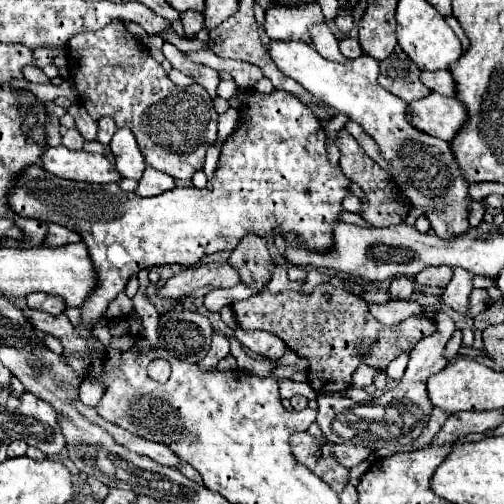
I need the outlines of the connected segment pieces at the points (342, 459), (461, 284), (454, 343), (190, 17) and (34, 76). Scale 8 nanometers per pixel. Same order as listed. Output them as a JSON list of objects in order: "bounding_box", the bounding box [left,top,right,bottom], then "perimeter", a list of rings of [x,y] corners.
[{"bounding_box":[332,444,370,468],"perimeter":[[[342,444],[342,446],[334,446],[332,454],[344,468],[352,468],[352,466],[364,462],[370,456],[370,450],[366,450],[364,446],[354,446],[354,444],[346,446],[346,444]]]},{"bounding_box":[442,270,474,314],"perimeter":[[[452,270],[452,280],[442,294],[444,304],[448,304],[458,314],[466,314],[470,308],[470,292],[474,288],[472,278],[474,274],[468,274],[468,270]]]},{"bounding_box":[446,330,462,360],"perimeter":[[[456,330],[456,332],[452,334],[452,338],[448,340],[448,344],[446,344],[446,358],[450,360],[454,354],[458,354],[460,346],[462,346],[462,332]]]},{"bounding_box":[180,10,204,38],"perimeter":[[[194,10],[182,12],[180,14],[180,22],[182,22],[184,32],[186,32],[188,38],[196,36],[204,28],[204,16],[202,16],[202,12],[194,12]]]},{"bounding_box":[24,66,50,84],"perimeter":[[[24,66],[24,78],[28,82],[46,84],[50,79],[36,66]]]}]

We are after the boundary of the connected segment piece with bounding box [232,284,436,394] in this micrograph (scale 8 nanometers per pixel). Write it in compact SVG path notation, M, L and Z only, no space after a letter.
M330 284L316 286L310 296L298 292L272 294L264 290L248 300L234 302L232 308L240 328L270 332L298 356L308 358L308 382L318 394L350 388L352 374L362 362L358 348L368 348L368 366L384 370L404 350L412 350L418 340L436 332L436 324L426 316L412 316L400 324L384 326L370 314L368 304L360 296Z

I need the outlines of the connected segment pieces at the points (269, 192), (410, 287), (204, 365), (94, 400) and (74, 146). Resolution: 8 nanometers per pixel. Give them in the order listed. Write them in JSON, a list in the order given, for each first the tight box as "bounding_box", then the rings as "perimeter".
[{"bounding_box":[8,90,350,336],"perimeter":[[[246,90],[240,106],[242,124],[232,132],[220,152],[220,162],[206,188],[176,186],[164,194],[142,198],[134,192],[120,190],[118,184],[88,184],[56,178],[40,166],[30,166],[18,176],[18,186],[8,196],[10,208],[28,218],[56,222],[78,232],[88,246],[90,258],[96,266],[98,286],[86,300],[82,310],[84,326],[76,326],[82,336],[92,336],[92,324],[104,314],[108,304],[122,292],[128,280],[144,268],[162,264],[194,266],[204,256],[216,252],[234,250],[244,234],[262,236],[266,242],[274,240],[274,234],[294,234],[298,244],[314,252],[330,252],[334,248],[334,226],[344,212],[342,200],[348,196],[350,180],[340,170],[340,164],[332,164],[326,152],[326,132],[318,118],[298,98],[288,92],[274,90],[270,96],[258,90]]]},{"bounding_box":[388,276,414,300],"perimeter":[[[396,276],[388,292],[390,292],[390,300],[408,300],[414,294],[414,282],[406,276]]]},{"bounding_box":[198,332,230,370],"perimeter":[[[220,332],[212,334],[212,344],[210,344],[210,352],[208,356],[198,364],[202,370],[214,370],[216,364],[230,354],[230,342],[226,336],[222,336]]]},{"bounding_box":[80,378,102,406],"perimeter":[[[86,378],[80,386],[80,400],[84,400],[84,406],[96,406],[102,398],[102,382],[98,378]]]},{"bounding_box":[62,130,84,150],"perimeter":[[[68,130],[66,136],[62,138],[62,144],[68,148],[68,150],[82,150],[82,144],[84,144],[84,138],[80,136],[78,130]]]}]

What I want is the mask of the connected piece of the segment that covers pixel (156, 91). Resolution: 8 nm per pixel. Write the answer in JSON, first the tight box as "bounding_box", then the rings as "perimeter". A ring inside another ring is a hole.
{"bounding_box":[68,22,218,180],"perimeter":[[[110,22],[104,30],[70,38],[68,70],[78,90],[78,100],[88,114],[94,120],[110,116],[118,128],[128,126],[152,168],[180,180],[190,180],[196,170],[202,170],[206,150],[218,136],[218,114],[210,94],[200,84],[172,84],[148,48],[138,44],[122,22]]]}

